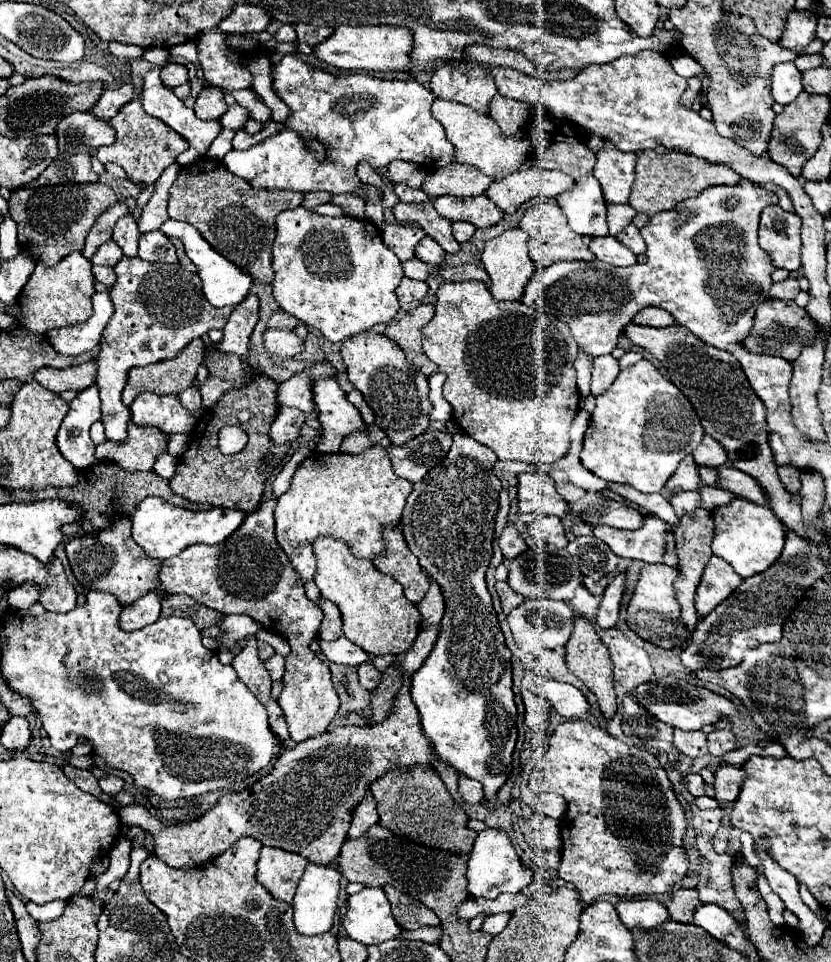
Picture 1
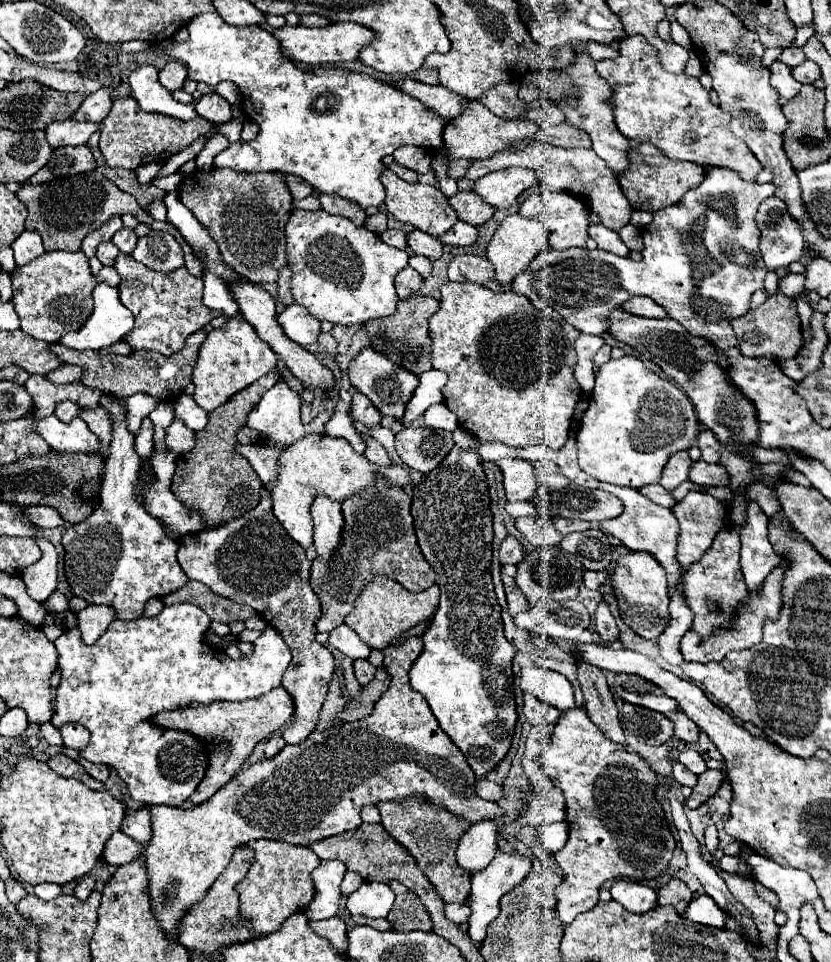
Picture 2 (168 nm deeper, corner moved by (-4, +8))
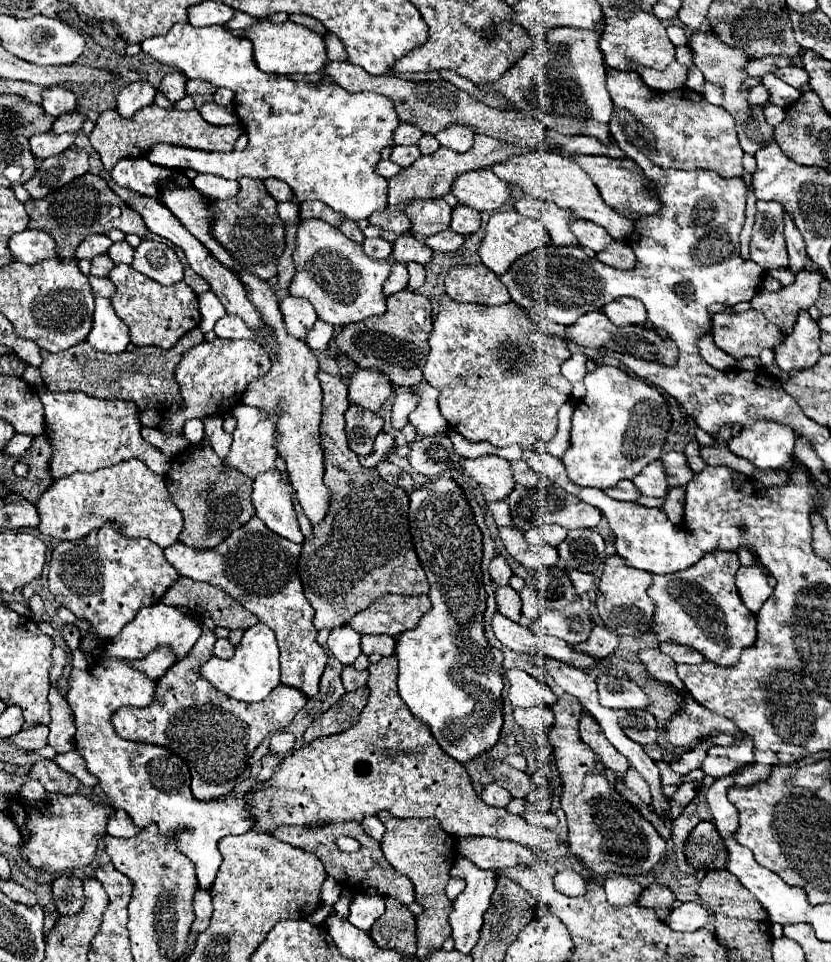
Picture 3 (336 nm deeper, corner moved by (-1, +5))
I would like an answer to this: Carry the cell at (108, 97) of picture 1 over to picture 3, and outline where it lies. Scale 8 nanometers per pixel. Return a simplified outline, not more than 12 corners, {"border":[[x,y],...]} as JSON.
{"border":[[65,113],[53,121],[51,131],[77,133],[85,121],[81,113]]}

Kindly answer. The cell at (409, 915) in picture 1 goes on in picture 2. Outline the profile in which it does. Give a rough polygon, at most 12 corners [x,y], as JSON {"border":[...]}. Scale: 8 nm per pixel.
{"border":[[396,880],[388,914],[394,930],[432,930],[426,906]]}

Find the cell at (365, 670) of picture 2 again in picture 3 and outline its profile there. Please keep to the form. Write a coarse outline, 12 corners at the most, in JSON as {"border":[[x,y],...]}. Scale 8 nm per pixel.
{"border":[[345,667],[341,673],[345,691],[365,687],[367,671]]}

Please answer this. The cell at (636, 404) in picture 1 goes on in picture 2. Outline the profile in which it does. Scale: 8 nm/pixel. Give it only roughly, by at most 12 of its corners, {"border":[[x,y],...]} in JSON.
{"border":[[636,356],[598,368],[578,464],[658,484],[700,434],[690,398]]}

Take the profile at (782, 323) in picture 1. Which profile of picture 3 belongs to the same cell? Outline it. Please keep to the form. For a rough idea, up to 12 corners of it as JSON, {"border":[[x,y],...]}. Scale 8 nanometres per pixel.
{"border":[[755,309],[717,313],[713,341],[733,359],[781,345]]}

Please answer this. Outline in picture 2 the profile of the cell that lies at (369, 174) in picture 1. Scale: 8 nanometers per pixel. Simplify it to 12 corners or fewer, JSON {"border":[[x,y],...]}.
{"border":[[380,174],[396,220],[440,238],[458,216],[440,188]]}

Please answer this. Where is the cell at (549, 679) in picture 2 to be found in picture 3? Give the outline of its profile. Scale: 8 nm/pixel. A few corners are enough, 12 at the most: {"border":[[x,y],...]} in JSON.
{"border":[[519,669],[503,673],[513,707],[553,705],[553,691]]}

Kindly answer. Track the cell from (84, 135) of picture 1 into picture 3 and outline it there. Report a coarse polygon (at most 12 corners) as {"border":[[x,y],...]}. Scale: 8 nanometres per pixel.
{"border":[[75,133],[33,135],[29,149],[37,161],[63,153]]}

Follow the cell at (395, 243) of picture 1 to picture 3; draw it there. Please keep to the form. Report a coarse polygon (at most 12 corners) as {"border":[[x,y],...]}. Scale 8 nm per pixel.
{"border":[[377,237],[365,239],[363,251],[373,259],[387,259],[391,243]]}

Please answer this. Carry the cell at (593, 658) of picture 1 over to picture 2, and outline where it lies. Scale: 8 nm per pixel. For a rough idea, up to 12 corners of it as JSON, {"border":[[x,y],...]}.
{"border":[[576,658],[584,708],[614,742],[626,744],[604,672]]}

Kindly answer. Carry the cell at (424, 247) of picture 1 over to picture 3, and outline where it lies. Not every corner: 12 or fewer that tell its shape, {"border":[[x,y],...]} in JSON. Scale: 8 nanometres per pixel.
{"border":[[399,235],[391,257],[399,263],[431,259],[431,249],[413,235]]}

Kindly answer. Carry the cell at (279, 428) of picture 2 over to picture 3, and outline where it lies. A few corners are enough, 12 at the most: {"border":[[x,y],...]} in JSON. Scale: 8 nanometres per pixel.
{"border":[[237,405],[225,469],[249,479],[277,469],[273,415]]}

